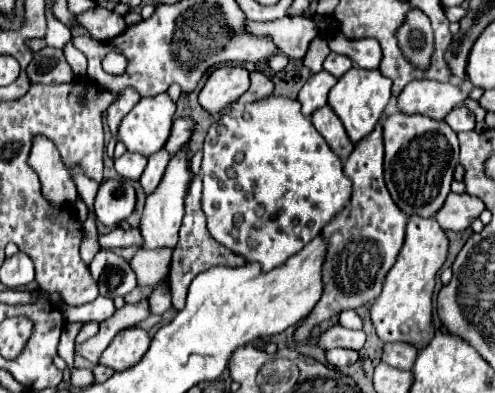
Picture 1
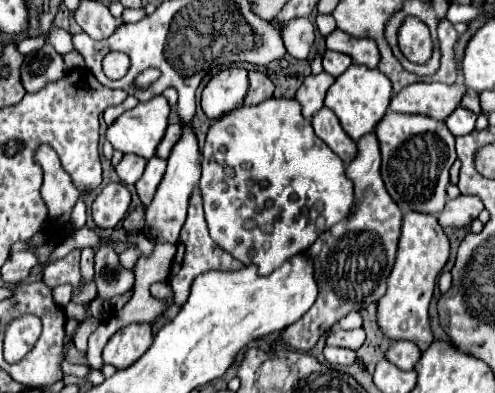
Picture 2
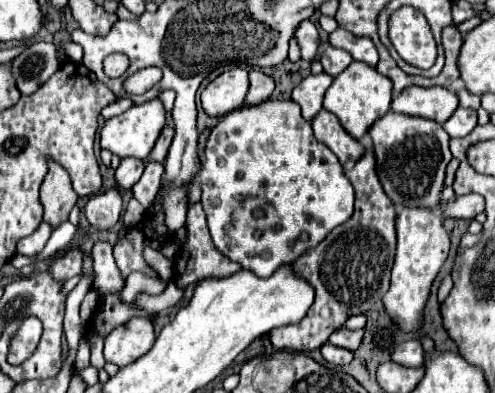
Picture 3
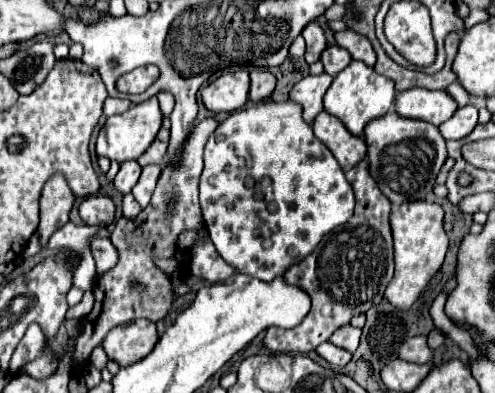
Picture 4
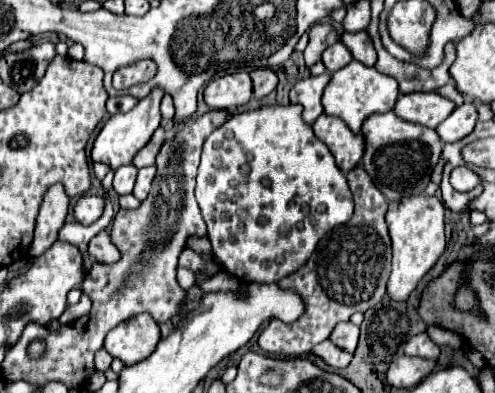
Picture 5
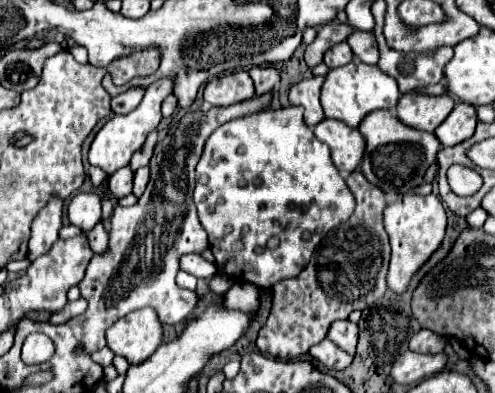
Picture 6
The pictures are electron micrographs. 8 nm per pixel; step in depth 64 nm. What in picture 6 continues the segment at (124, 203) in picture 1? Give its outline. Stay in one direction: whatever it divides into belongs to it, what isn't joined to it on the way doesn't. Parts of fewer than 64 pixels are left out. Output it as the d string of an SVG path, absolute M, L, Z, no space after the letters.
M76 194L68 206L68 218L74 226L92 230L100 222L100 196L98 194Z

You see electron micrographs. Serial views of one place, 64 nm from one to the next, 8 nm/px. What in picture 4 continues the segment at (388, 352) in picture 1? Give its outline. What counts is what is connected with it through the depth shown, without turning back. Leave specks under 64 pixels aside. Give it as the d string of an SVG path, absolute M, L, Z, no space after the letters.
M416 336L416 338L406 340L400 346L398 358L408 360L408 362L416 362L416 364L426 364L426 362L432 362L432 350L428 348L424 336Z

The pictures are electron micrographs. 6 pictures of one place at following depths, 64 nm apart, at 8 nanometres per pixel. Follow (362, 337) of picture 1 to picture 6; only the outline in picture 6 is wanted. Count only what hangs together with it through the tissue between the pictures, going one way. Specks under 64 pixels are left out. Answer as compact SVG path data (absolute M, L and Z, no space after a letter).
M338 320L332 324L332 330L328 332L328 338L338 344L344 352L352 354L356 352L356 340L358 340L358 326L350 320Z

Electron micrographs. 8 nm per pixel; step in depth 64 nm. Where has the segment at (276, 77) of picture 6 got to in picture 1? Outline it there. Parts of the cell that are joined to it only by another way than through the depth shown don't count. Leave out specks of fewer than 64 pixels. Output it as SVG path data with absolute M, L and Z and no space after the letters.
M250 72L250 88L248 88L248 102L258 102L262 98L268 98L274 90L274 84L270 78L266 78L262 72Z

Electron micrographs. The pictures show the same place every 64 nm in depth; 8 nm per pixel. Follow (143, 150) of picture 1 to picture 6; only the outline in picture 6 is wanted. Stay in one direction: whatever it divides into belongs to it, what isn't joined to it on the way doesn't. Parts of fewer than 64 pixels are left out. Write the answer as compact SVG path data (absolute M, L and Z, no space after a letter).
M156 80L144 94L140 106L136 110L132 110L130 114L116 114L112 116L104 126L102 130L96 134L92 146L90 146L90 154L88 154L88 160L92 166L100 166L104 168L108 174L114 174L118 168L122 166L128 166L132 154L142 148L146 136L158 128L160 124L160 104L162 100L172 94L172 82L170 80Z

